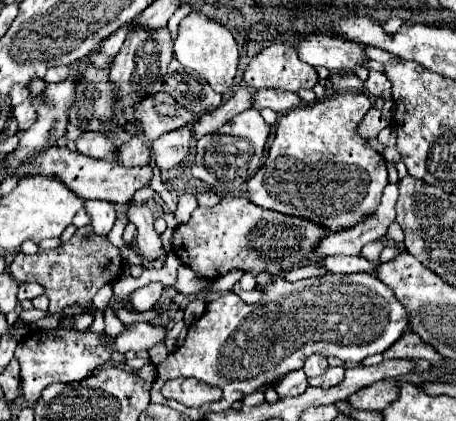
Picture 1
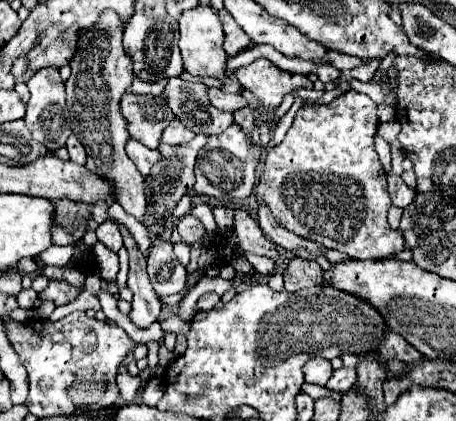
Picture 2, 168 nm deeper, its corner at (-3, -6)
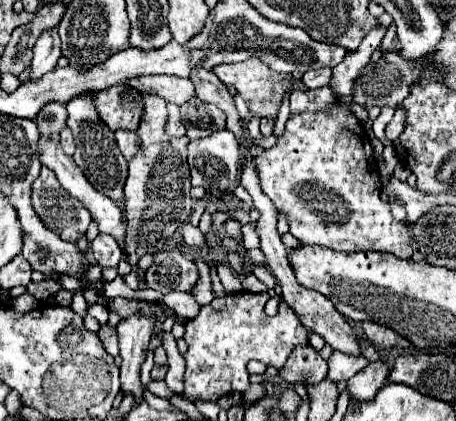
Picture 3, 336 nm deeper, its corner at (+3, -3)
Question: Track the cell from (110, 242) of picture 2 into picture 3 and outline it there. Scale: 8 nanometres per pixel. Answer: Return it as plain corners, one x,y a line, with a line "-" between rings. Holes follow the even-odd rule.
99,234
91,242
91,252
93,252
95,262
101,268
117,268
119,258
121,258
121,248
119,248
117,240
113,240
113,236
109,236
109,234

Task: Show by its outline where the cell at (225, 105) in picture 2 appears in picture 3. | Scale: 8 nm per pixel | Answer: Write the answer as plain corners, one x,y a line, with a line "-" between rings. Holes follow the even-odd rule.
139,76
133,80
127,80
131,88
137,88
139,92
147,96
159,96
165,102
171,104
183,104
195,98
195,84
189,78
177,78
177,76

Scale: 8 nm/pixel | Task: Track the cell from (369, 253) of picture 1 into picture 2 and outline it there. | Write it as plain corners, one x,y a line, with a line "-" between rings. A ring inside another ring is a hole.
353,89
327,105
301,107
285,135
285,141
277,147
269,147
261,179
255,187
257,199
271,209
281,227
313,243
341,251
351,259
383,259
389,257
389,253
401,253
405,249
403,235
393,231
387,223
391,199
387,195
387,175
373,147
379,123
375,111
377,103

